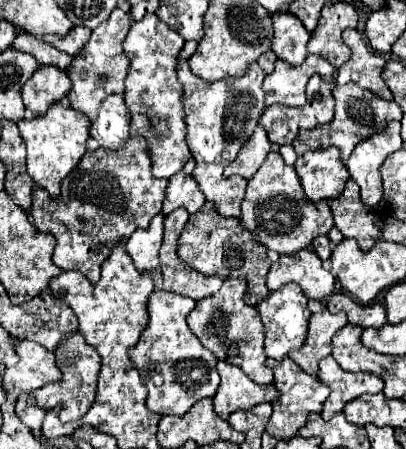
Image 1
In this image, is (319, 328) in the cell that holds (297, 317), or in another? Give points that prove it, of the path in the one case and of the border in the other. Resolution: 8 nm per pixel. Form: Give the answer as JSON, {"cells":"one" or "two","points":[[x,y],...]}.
{"cells":"two","points":[[288,355],[288,352],[301,348],[302,344],[304,344],[304,342],[306,341],[307,333],[309,330],[309,319],[312,317],[313,314]]}

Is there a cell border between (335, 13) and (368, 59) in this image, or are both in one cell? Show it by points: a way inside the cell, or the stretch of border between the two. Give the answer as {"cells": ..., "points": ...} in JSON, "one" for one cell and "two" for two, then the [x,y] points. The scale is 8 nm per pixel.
{"cells":"two","points":[[337,69],[344,62],[347,62],[351,56],[351,50],[344,44],[342,32],[348,28],[356,29]]}

